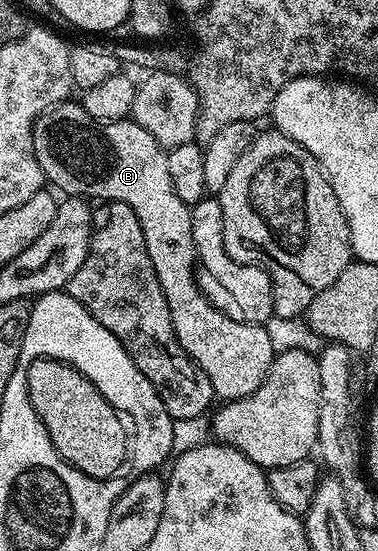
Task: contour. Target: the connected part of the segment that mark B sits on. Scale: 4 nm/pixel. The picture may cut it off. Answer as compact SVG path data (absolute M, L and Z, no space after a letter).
M71 103L53 105L42 112L33 125L33 150L46 183L56 184L67 196L90 198L92 201L125 202L129 210L137 214L137 222L141 222L141 230L145 234L145 250L149 250L153 270L157 270L157 282L161 282L161 294L165 294L169 318L173 318L173 330L177 334L177 342L181 342L181 350L185 350L185 354L189 354L189 358L203 371L205 378L209 378L209 386L213 386L220 401L236 400L253 394L253 390L265 382L265 374L269 374L269 366L275 361L277 354L273 350L273 342L269 342L264 325L244 324L234 315L226 316L199 289L195 281L197 257L193 246L191 205L181 202L181 198L177 198L177 190L173 190L167 152L153 138L153 134L149 134L149 130L137 126L134 120L128 118L106 124L89 118L82 103Z

